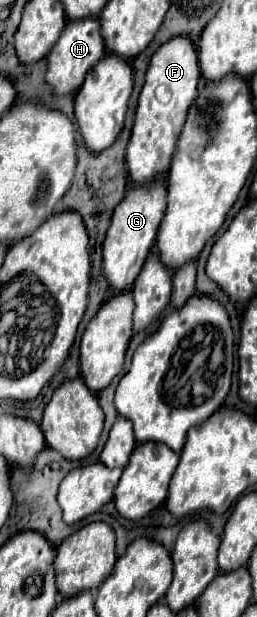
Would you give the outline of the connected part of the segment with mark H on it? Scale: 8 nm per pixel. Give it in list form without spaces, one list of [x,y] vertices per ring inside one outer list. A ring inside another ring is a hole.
[[[96,17],[76,19],[68,21],[62,37],[54,45],[54,49],[48,55],[48,71],[46,71],[46,83],[52,87],[52,93],[56,97],[74,93],[84,83],[86,73],[104,57],[104,41],[100,35],[100,23]]]

